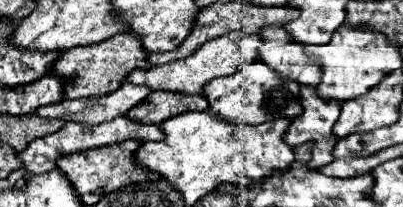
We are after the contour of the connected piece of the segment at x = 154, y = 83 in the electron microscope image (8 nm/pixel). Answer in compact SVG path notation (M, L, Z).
M233 31L233 33L227 33L227 35L215 37L207 43L203 43L193 55L189 55L185 59L177 59L177 61L157 65L157 67L151 67L151 69L135 69L135 71L131 71L127 81L135 83L135 85L151 85L153 91L163 89L163 91L179 91L179 93L191 93L191 95L201 93L203 87L211 79L223 77L223 75L233 75L245 63L243 57L241 57L241 51L239 51L239 43L241 43L243 35L245 33L241 33L241 31Z

